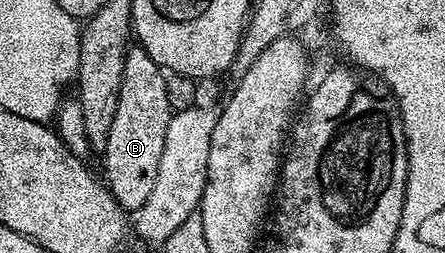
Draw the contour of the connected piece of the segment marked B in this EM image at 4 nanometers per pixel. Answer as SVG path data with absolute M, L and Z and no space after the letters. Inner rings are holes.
M141 46L126 49L124 78L120 82L120 102L116 106L112 130L108 133L108 146L101 153L100 160L106 167L106 187L114 200L130 214L148 202L148 194L152 194L156 186L160 154L164 151L164 134L168 134L168 122L172 115L166 82L163 69Z

